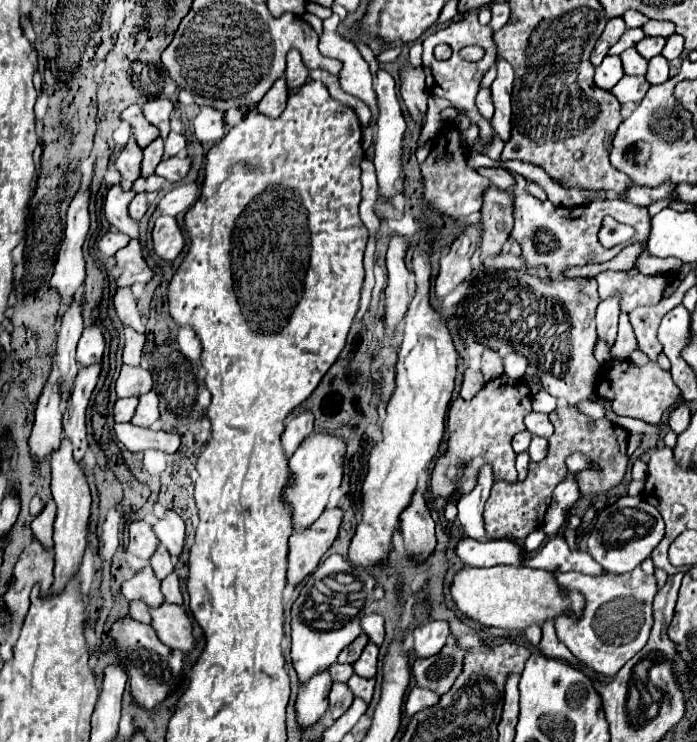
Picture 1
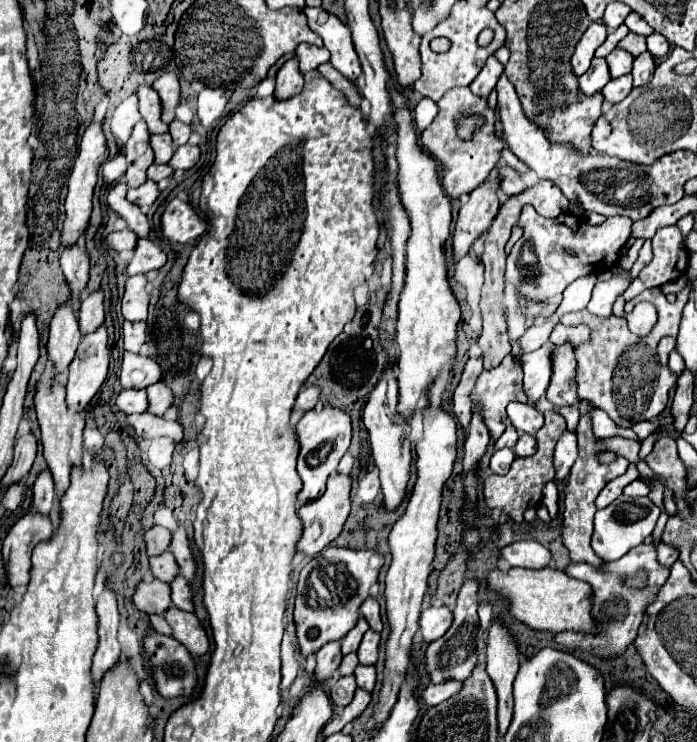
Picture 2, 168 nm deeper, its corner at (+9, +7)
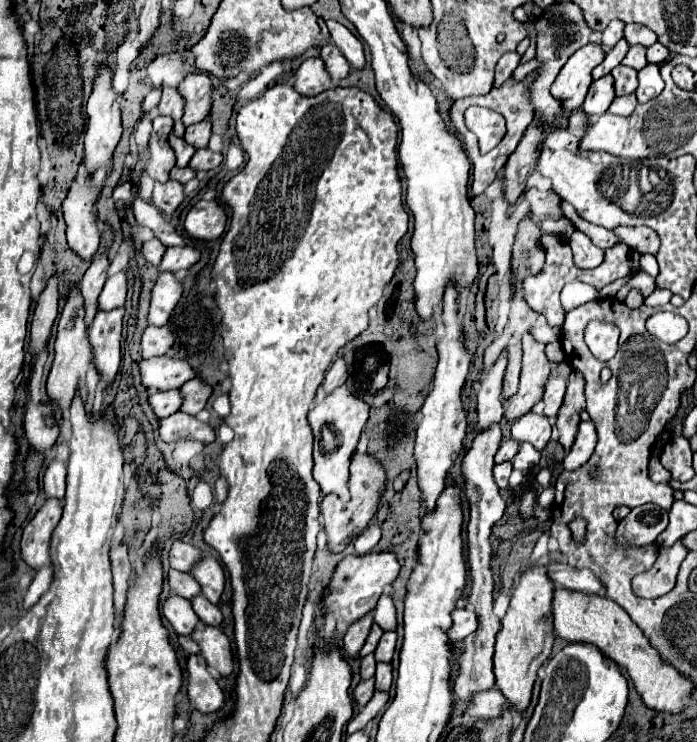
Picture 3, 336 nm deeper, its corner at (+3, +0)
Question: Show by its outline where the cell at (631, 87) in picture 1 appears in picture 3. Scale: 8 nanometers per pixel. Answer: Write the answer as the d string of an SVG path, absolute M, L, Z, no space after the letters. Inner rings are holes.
M634 94L630 96L620 96L620 98L614 98L614 102L610 104L608 112L610 114L618 114L618 116L630 116L638 106L638 100Z

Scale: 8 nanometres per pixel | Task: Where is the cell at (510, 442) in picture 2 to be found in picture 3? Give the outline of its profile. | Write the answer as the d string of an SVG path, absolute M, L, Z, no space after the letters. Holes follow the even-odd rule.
M504 438L502 440L502 446L500 446L500 450L496 452L496 456L494 456L494 460L496 460L496 464L500 464L500 462L506 462L506 460L512 460L514 456L516 456L516 452L518 452L518 442L516 440L512 440L512 438Z

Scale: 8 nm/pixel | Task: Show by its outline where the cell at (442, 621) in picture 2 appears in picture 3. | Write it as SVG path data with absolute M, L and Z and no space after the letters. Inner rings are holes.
M460 608L452 612L452 628L448 630L450 642L462 642L466 636L470 636L472 632L476 632L478 628L478 616L472 608Z

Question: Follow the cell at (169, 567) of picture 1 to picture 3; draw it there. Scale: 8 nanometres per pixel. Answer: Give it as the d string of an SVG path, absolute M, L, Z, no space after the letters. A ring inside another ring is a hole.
M170 570L168 572L168 582L170 582L172 592L186 598L186 600L192 600L192 596L200 594L200 584L194 580L192 574Z

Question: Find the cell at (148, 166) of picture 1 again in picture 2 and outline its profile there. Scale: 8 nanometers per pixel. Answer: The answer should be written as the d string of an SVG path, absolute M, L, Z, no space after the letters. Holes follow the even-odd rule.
M168 133L164 135L152 135L150 137L150 147L154 149L154 163L160 165L160 163L168 163L174 149L172 149L172 139Z

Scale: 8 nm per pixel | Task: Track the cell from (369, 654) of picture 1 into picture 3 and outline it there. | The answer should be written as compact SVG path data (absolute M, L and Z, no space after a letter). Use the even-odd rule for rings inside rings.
M384 632L384 636L378 642L376 648L376 660L378 662L390 662L396 648L396 632Z

